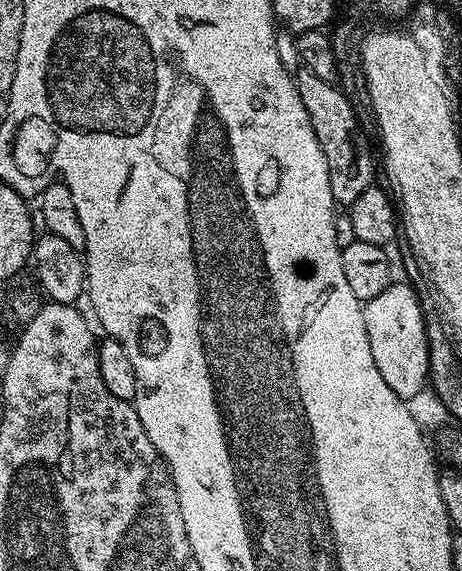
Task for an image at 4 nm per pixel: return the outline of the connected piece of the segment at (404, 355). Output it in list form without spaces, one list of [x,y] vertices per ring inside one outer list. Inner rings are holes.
[[[393,281],[389,283],[378,297],[367,300],[363,304],[364,320],[366,321],[366,337],[370,337],[370,353],[374,353],[374,365],[378,365],[378,373],[390,389],[400,399],[411,400],[411,395],[419,393],[429,382],[428,378],[428,334],[424,328],[423,311],[420,308],[419,298],[415,289],[407,282]]]

